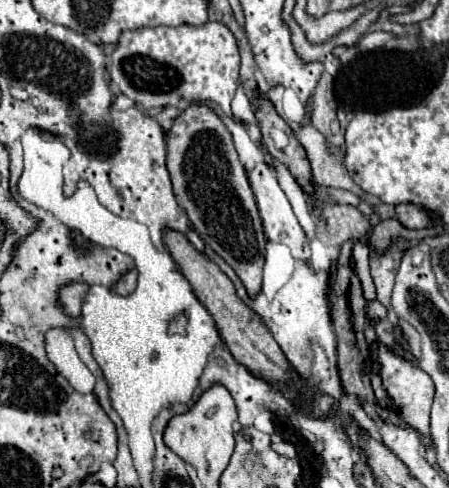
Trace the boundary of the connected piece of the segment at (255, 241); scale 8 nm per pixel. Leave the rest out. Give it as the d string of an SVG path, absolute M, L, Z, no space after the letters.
M189 105L173 123L167 139L167 169L173 181L173 191L177 197L179 207L187 213L193 229L199 233L199 237L209 245L219 257L225 259L227 265L233 267L233 271L243 281L247 293L251 299L257 297L261 291L261 271L265 261L265 243L267 237L263 233L263 219L259 215L255 193L249 191L249 181L245 175L245 169L239 161L239 155L233 147L233 139L229 129L223 125L223 121L205 105Z

